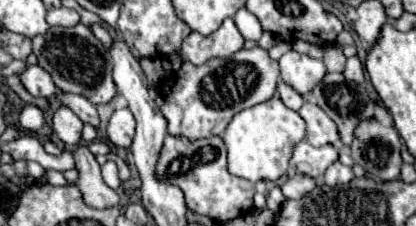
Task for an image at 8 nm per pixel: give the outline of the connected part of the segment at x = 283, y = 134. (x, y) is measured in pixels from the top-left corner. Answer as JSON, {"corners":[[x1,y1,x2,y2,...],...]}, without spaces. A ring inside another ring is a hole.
{"corners":[[272,97,264,103,248,107,232,117,222,139,228,147,228,169,232,175,248,179,252,183,260,179,276,181,288,169,288,161,296,143,300,143,306,135,304,119,288,109,280,97]]}

